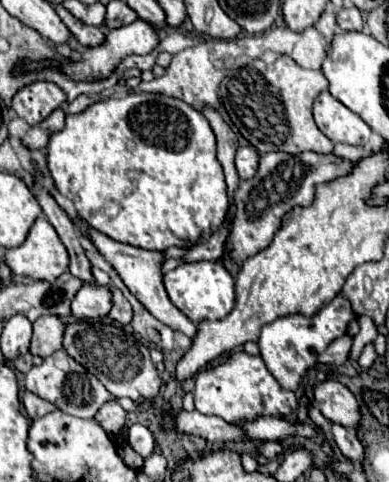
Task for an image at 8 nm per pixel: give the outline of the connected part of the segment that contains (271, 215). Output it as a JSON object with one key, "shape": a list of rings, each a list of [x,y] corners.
{"shape":[[[304,151],[298,155],[266,153],[260,159],[258,173],[248,181],[240,181],[234,191],[236,217],[230,229],[230,237],[224,243],[224,257],[234,263],[242,263],[244,259],[266,249],[276,231],[280,229],[284,215],[288,215],[294,207],[308,207],[314,201],[316,185],[330,183],[338,177],[350,175],[354,165],[356,163],[336,157],[334,153],[328,155],[318,155],[314,151]]]}

